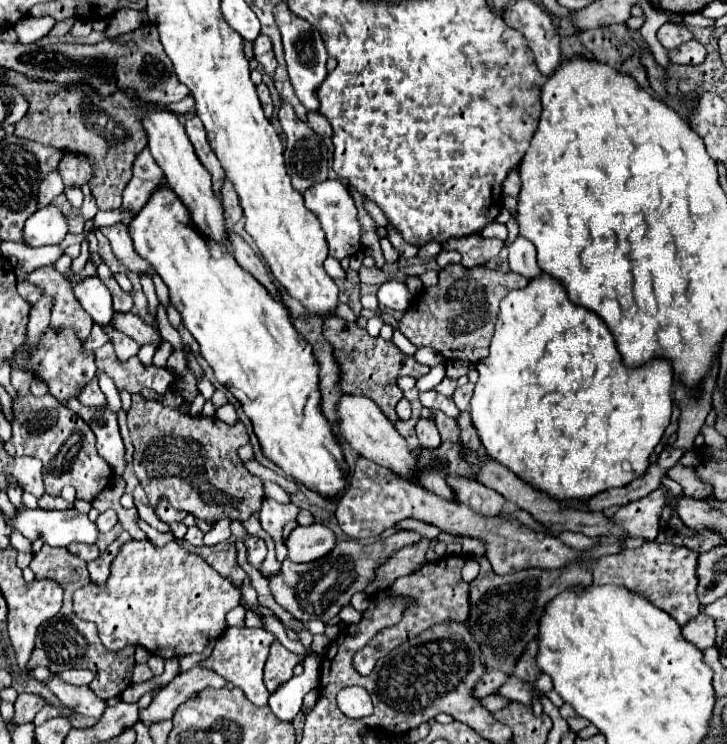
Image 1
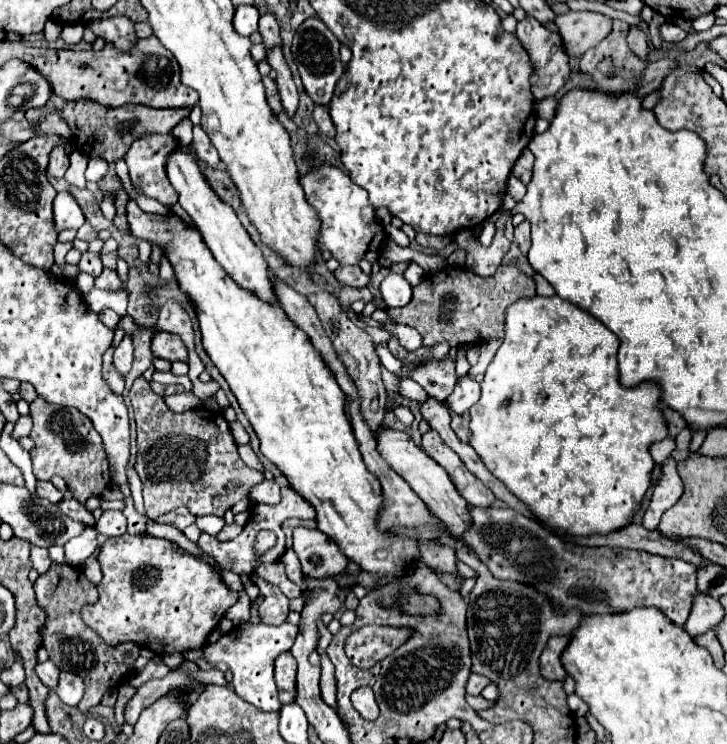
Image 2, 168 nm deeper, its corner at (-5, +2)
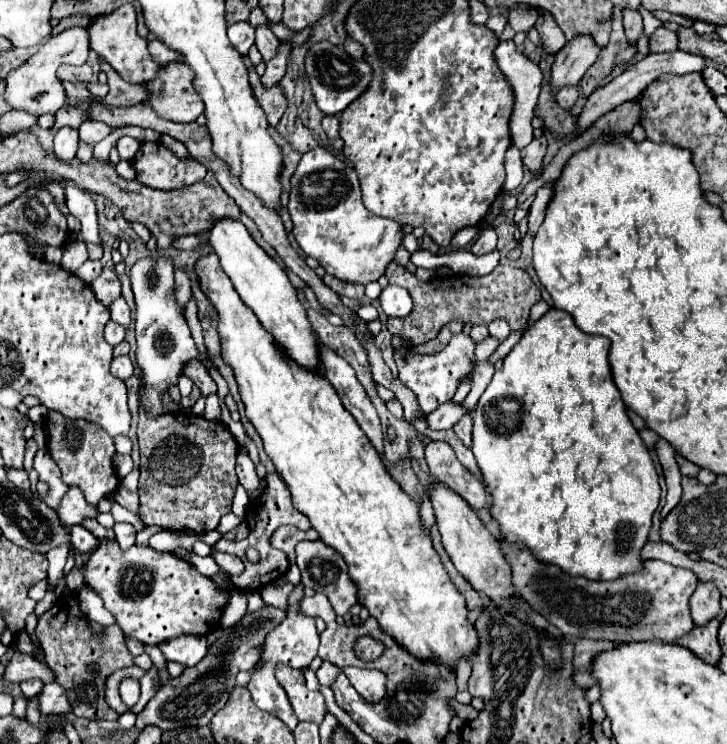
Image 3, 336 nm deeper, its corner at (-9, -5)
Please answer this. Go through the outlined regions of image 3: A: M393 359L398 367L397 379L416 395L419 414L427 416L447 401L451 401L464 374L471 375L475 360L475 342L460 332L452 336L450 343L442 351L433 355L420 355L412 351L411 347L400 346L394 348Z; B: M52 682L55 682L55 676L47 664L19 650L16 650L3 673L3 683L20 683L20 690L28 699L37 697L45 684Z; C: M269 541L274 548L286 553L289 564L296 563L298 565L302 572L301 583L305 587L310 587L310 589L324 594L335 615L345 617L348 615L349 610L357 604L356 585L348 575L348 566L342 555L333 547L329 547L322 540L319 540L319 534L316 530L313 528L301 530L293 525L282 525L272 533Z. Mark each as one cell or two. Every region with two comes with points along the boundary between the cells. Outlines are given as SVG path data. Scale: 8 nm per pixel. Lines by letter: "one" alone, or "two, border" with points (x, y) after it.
A: one
B: two, border (19, 682), (36, 677), (45, 683)
C: two, border (318, 540), (302, 540), (294, 548), (295, 562)

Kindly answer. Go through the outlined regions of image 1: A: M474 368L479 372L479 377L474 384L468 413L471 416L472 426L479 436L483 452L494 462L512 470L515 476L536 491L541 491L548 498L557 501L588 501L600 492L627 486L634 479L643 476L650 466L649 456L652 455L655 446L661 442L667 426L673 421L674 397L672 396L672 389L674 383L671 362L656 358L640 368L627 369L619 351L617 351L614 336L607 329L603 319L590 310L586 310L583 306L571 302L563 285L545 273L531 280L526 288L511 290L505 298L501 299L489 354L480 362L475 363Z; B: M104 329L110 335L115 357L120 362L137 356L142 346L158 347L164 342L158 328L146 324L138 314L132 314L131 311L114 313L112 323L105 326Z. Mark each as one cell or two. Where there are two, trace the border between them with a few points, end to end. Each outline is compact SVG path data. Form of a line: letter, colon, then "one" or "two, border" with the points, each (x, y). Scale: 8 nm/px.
A: one
B: two, border (110, 324), (120, 332), (125, 333), (139, 347)

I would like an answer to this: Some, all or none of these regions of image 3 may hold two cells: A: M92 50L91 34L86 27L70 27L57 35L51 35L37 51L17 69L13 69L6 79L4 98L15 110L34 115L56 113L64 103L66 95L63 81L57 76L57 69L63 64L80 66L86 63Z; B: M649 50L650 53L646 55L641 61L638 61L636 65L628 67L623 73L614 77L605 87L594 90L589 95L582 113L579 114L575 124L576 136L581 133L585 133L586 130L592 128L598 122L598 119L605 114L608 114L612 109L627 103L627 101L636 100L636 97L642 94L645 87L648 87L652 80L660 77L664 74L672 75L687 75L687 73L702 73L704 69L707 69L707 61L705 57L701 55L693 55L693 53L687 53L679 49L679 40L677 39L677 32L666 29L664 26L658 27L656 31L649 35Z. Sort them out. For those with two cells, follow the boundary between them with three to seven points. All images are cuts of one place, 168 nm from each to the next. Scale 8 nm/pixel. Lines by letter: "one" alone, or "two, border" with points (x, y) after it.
A: one
B: two, border (678, 49), (666, 52), (650, 52)

